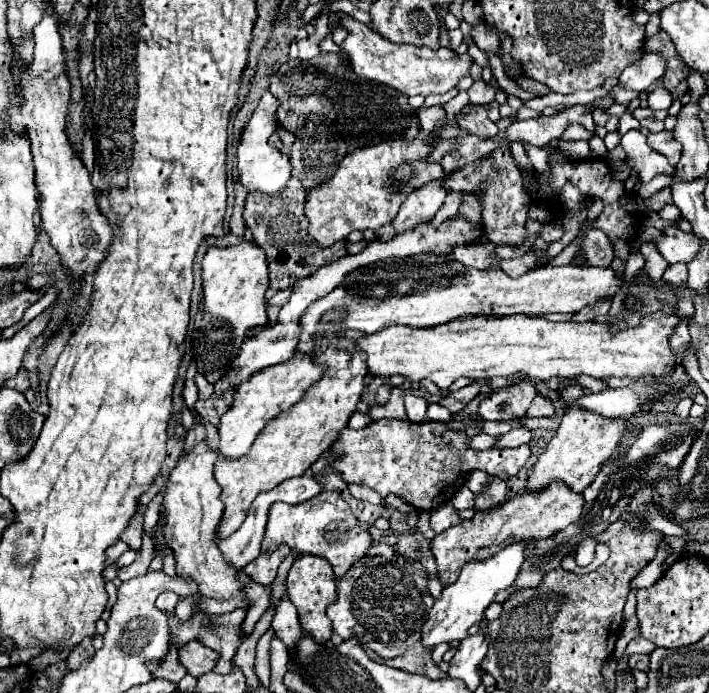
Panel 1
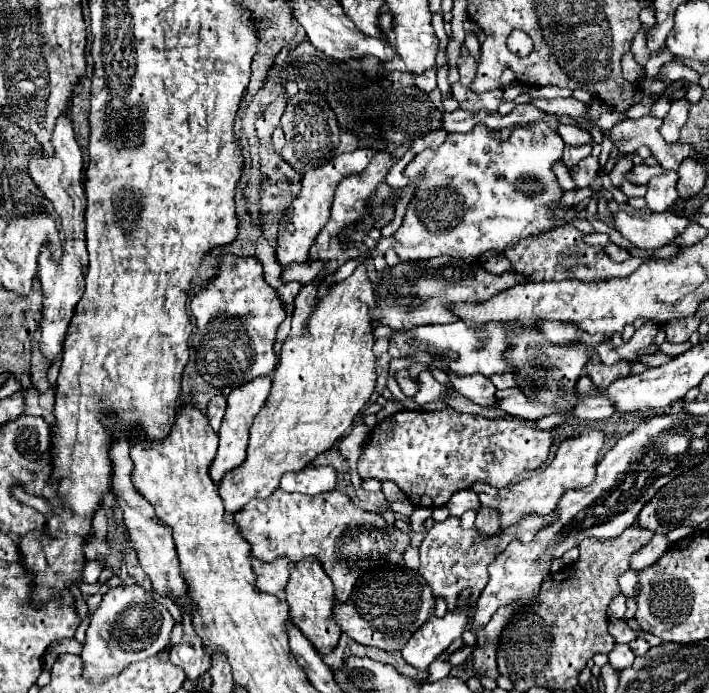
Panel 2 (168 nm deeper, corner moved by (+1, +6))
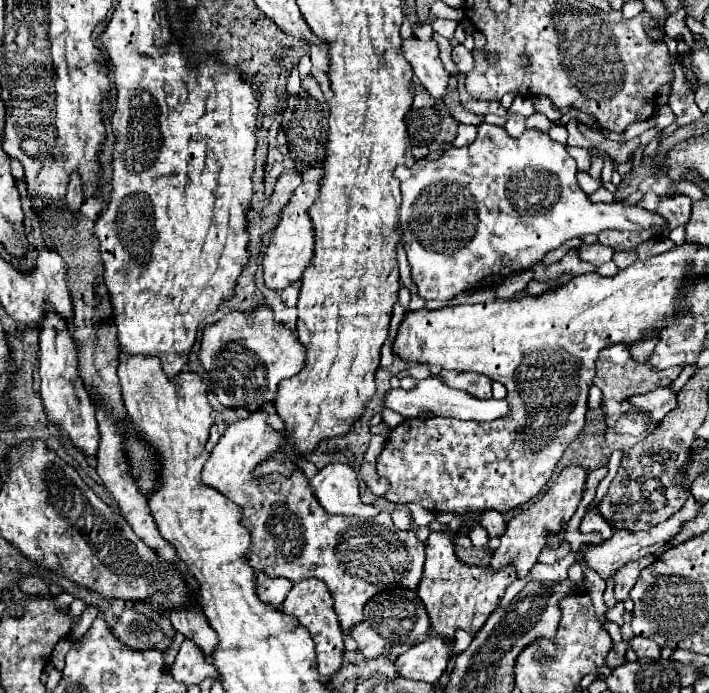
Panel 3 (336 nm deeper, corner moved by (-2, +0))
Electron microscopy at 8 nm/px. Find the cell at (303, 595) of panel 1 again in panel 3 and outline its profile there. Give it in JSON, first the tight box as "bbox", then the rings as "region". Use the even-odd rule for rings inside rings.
{"bbox":[282,579,344,677],"region":[[[302,579],[300,583],[296,583],[284,605],[282,611],[290,611],[292,615],[298,617],[298,621],[310,631],[312,641],[316,643],[316,655],[318,655],[318,671],[322,677],[332,677],[340,665],[342,665],[342,653],[344,653],[344,639],[342,639],[342,627],[338,623],[338,617],[334,615],[334,607],[332,607],[332,595],[326,587],[326,583],[322,583],[320,579]]]}

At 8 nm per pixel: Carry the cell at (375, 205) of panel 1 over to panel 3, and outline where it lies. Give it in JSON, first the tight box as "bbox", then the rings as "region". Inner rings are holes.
{"bbox":[264,181,320,291],"region":[[[310,181],[310,183],[302,183],[292,199],[286,203],[286,207],[282,209],[282,219],[278,223],[278,227],[274,229],[272,241],[266,249],[264,255],[264,283],[270,289],[282,291],[284,287],[296,283],[302,277],[302,271],[306,269],[306,263],[310,263],[310,259],[314,257],[314,225],[310,223],[310,215],[308,209],[312,207],[312,203],[318,199],[320,195],[320,181]]]}

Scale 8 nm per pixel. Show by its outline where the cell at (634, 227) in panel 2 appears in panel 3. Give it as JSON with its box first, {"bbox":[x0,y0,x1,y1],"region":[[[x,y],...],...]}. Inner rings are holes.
{"bbox":[394,123,668,301],"region":[[[482,123],[474,143],[450,147],[436,161],[418,159],[414,167],[398,167],[394,175],[400,179],[402,189],[400,217],[404,217],[404,241],[411,277],[418,287],[418,295],[424,299],[446,301],[460,291],[494,287],[506,275],[528,269],[548,251],[558,249],[572,237],[598,235],[606,229],[636,233],[668,229],[666,219],[658,213],[640,207],[624,207],[620,203],[606,205],[588,201],[578,185],[576,161],[568,155],[566,145],[536,129],[526,129],[520,139],[514,139],[504,127]]]}

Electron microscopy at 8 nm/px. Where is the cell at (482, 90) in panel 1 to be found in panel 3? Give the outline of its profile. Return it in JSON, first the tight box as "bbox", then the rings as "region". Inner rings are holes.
{"bbox":[452,45,474,75],"region":[[[458,45],[452,49],[452,59],[454,59],[454,63],[462,75],[468,75],[474,69],[474,57],[464,45]]]}

